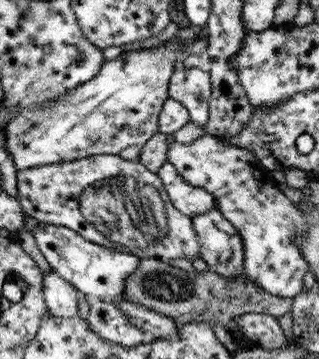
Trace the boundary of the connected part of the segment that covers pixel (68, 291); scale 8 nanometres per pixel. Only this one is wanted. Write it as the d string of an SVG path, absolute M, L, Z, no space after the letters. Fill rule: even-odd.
M53 272L44 275L43 295L51 317L70 318L78 315L78 290Z

